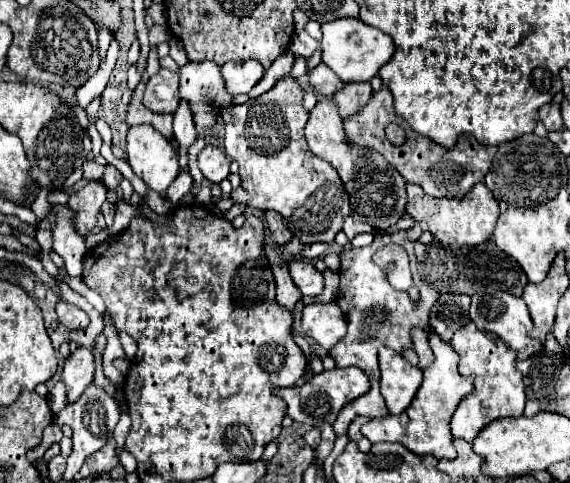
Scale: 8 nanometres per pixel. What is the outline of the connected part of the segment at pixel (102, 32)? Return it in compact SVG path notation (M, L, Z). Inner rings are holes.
M98 27L98 51L101 61L105 58L112 39L113 35L110 31L108 31L105 27Z

